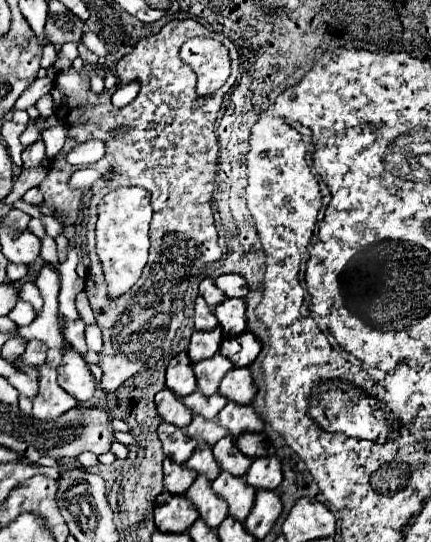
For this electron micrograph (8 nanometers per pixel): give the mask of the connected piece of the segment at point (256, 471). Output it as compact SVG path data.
M277 457L255 459L245 475L247 485L251 485L255 489L267 489L267 491L275 489L281 483L281 479L283 479L281 463Z

